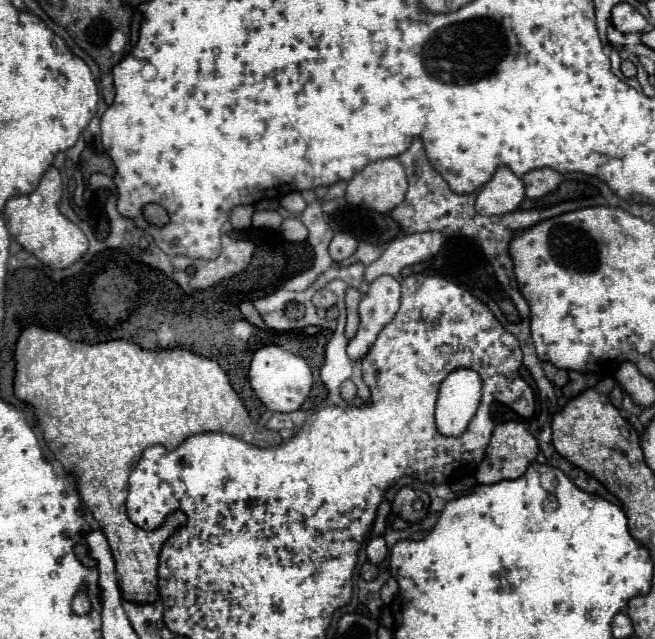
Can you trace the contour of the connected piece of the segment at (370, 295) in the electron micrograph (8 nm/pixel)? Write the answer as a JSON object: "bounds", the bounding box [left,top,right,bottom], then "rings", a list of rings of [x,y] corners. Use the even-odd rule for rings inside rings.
{"bounds":[348,276,400,362],"rings":[[[380,276],[370,284],[370,290],[360,302],[360,328],[356,338],[348,342],[348,356],[358,362],[374,344],[378,332],[394,318],[400,308],[400,284],[392,276]]]}

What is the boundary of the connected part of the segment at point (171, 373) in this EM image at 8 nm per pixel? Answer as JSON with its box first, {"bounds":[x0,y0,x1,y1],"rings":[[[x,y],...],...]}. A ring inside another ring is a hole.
{"bounds":[14,326,280,604],"rings":[[[28,326],[22,330],[16,342],[14,360],[14,396],[34,408],[38,426],[50,446],[50,452],[62,462],[64,470],[74,476],[82,502],[100,524],[116,562],[122,596],[138,604],[154,602],[158,598],[156,568],[160,548],[176,528],[186,524],[186,514],[180,510],[172,512],[162,524],[162,530],[140,530],[136,524],[132,524],[126,516],[126,484],[130,470],[136,466],[134,462],[140,460],[148,446],[164,446],[166,450],[174,450],[182,440],[200,432],[226,432],[256,446],[278,446],[280,434],[274,432],[270,440],[266,432],[262,432],[248,416],[246,406],[230,386],[222,366],[190,350],[144,350],[128,340],[86,344],[68,340],[58,330]]]}

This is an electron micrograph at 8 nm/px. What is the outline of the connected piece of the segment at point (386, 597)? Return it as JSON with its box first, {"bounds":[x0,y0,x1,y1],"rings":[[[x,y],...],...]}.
{"bounds":[380,578,398,604],"rings":[[[390,578],[390,580],[388,580],[384,586],[382,586],[382,590],[380,590],[380,596],[382,596],[384,604],[390,604],[396,592],[398,592],[398,582],[396,582],[394,578]]]}

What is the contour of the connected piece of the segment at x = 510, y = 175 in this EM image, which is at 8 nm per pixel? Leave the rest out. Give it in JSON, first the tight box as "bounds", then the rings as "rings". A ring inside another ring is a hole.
{"bounds":[476,166,524,216],"rings":[[[500,166],[494,176],[482,186],[476,198],[476,210],[484,216],[514,212],[524,200],[524,184],[512,170]]]}

